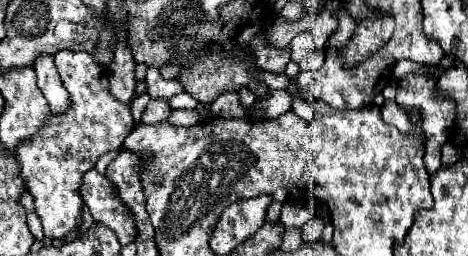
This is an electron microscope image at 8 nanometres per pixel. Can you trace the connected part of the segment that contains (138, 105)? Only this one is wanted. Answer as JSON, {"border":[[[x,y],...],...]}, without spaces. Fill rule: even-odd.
{"border":[[[148,93],[140,95],[138,99],[134,99],[134,103],[132,103],[132,107],[130,107],[130,111],[132,111],[132,119],[134,119],[134,127],[136,127],[136,125],[140,125],[140,117],[142,117],[142,111],[146,109],[148,101],[150,101]]]}

